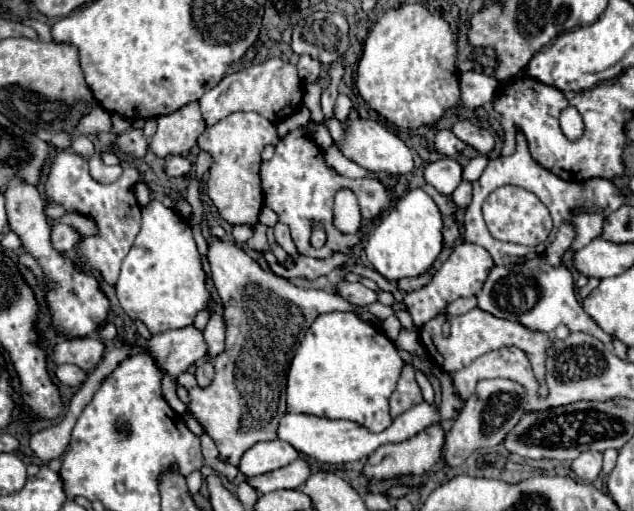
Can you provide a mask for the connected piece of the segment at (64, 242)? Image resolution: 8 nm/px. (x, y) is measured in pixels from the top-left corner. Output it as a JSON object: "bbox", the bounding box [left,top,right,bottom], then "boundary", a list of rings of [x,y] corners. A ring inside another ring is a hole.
{"bbox":[51,223,79,251],"boundary":[[[57,223],[55,227],[53,227],[53,233],[51,233],[51,239],[53,239],[53,243],[55,243],[55,249],[57,251],[71,251],[77,243],[79,243],[79,233],[77,233],[77,229],[75,227],[71,227],[71,225],[63,225],[63,223]]]}

